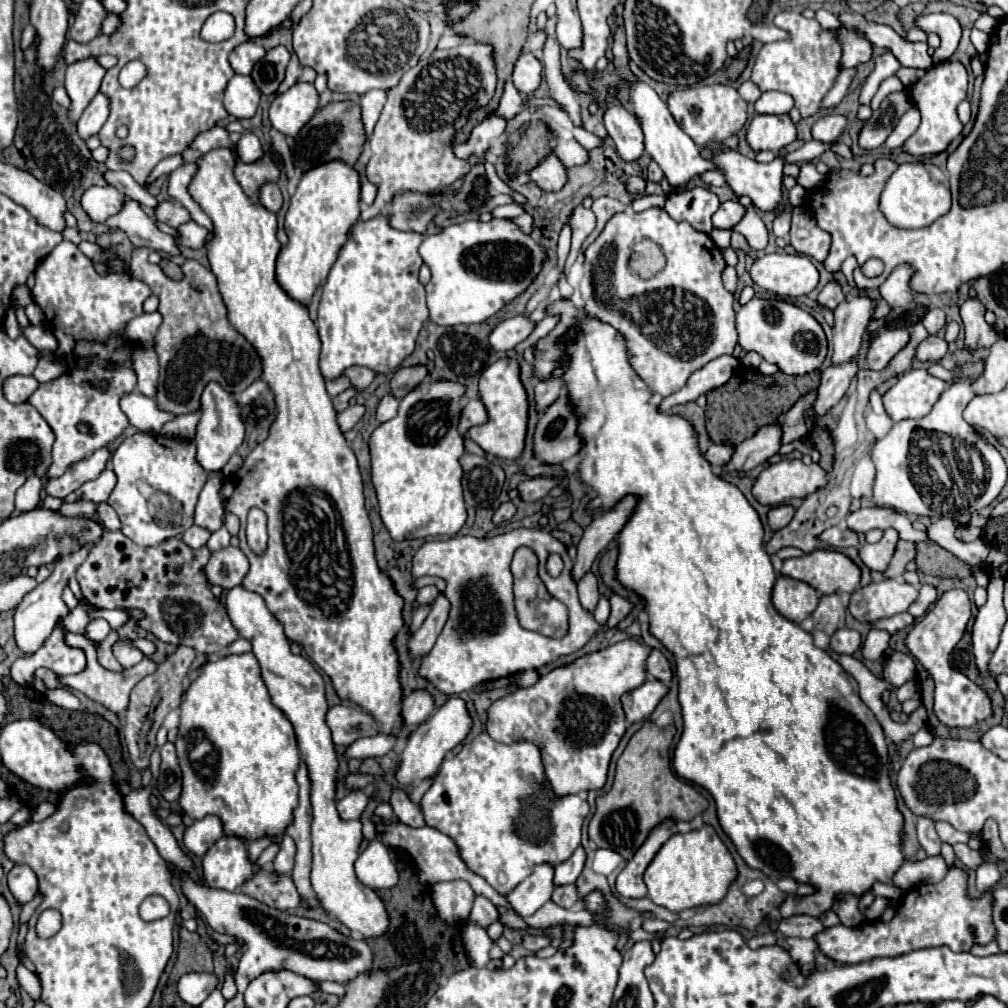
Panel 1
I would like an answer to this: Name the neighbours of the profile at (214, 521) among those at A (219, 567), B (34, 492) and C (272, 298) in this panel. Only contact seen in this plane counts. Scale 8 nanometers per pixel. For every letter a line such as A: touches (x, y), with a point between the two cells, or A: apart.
A: apart
B: apart
C: touches (221, 495)

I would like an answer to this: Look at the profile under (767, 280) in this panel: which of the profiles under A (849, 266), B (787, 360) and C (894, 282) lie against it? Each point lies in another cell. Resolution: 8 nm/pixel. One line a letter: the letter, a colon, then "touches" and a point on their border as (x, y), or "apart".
A: apart
B: touches (785, 298)
C: apart

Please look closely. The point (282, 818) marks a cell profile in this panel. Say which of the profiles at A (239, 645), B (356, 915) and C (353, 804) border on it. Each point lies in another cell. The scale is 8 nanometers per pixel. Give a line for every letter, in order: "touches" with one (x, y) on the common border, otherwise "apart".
A: touches (235, 654)
B: touches (276, 705)
C: apart

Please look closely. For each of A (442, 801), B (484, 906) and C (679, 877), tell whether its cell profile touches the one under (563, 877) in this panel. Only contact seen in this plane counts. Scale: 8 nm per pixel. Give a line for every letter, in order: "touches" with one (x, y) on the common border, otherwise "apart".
A: touches (568, 858)
B: apart
C: apart

